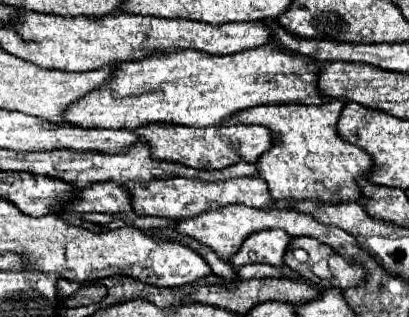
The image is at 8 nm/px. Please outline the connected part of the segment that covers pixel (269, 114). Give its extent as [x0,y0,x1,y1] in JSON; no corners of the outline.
[229,99,373,205]

